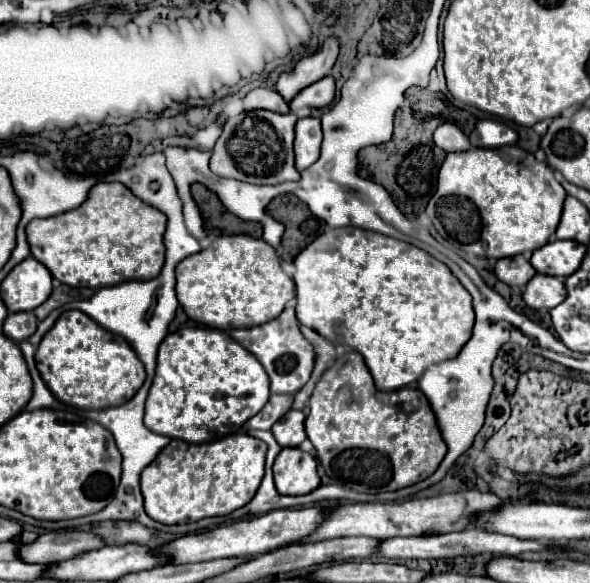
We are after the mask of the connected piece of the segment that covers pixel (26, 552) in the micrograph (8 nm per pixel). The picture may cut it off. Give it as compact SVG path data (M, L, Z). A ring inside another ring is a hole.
M52 531L40 535L30 545L20 545L20 559L28 563L60 563L92 549L102 549L102 537L88 531Z

